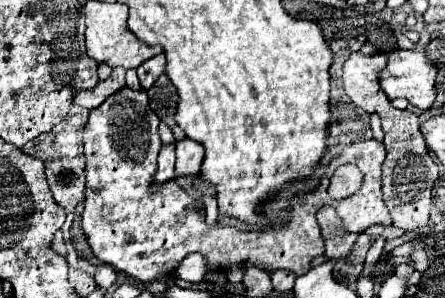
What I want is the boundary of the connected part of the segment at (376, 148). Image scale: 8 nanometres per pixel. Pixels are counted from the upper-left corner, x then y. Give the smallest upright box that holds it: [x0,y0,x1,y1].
[82,88,392,282]

